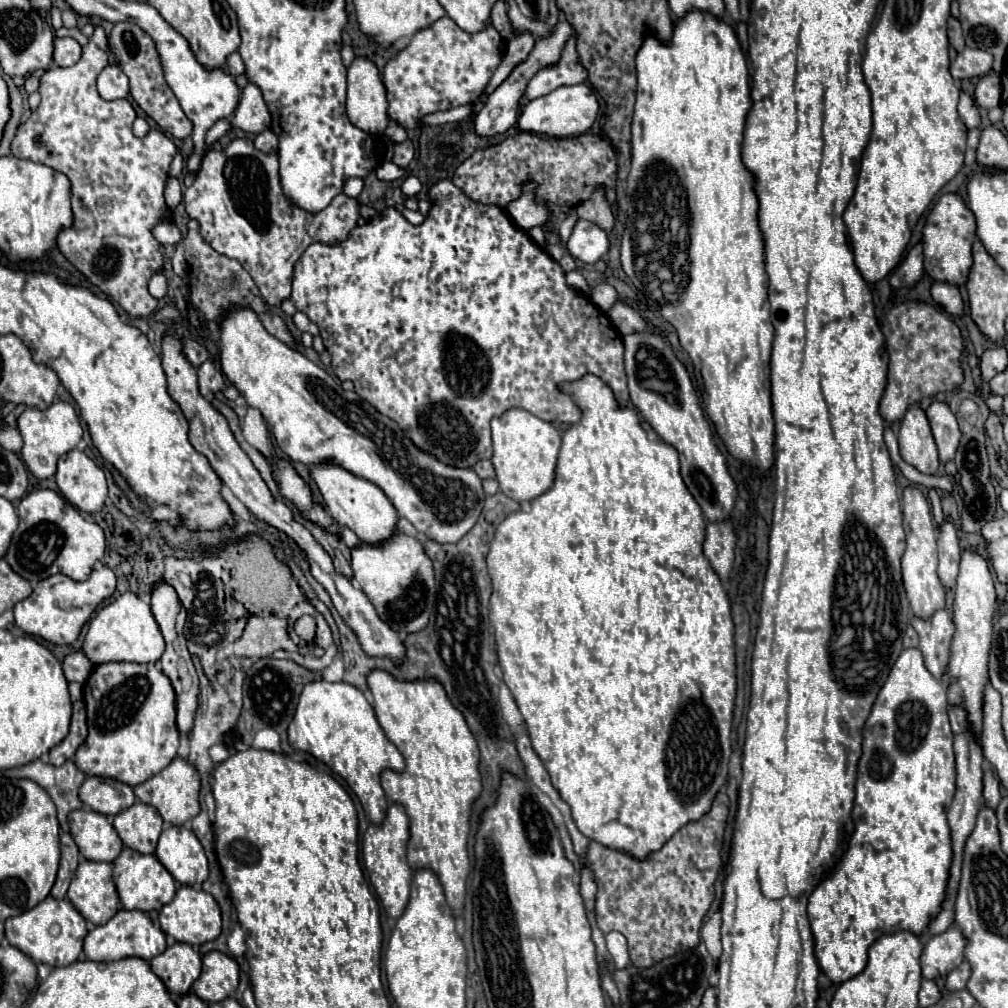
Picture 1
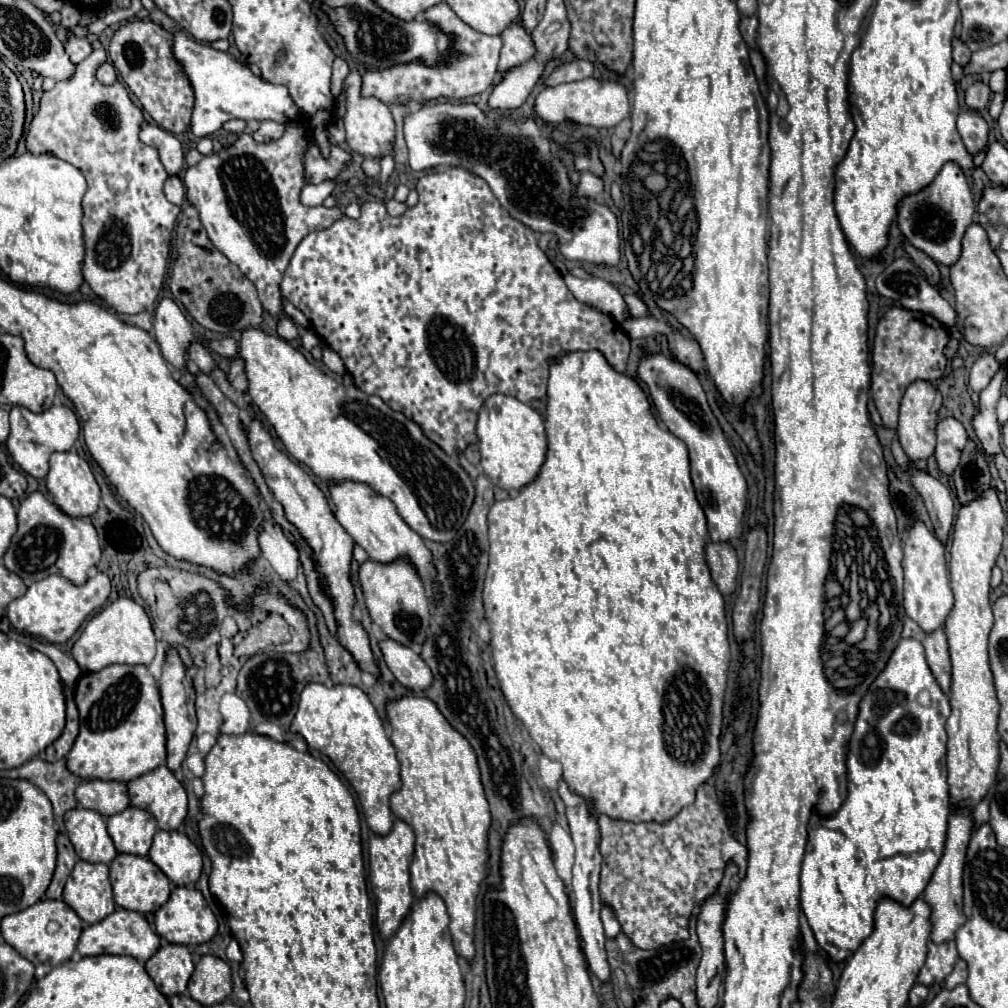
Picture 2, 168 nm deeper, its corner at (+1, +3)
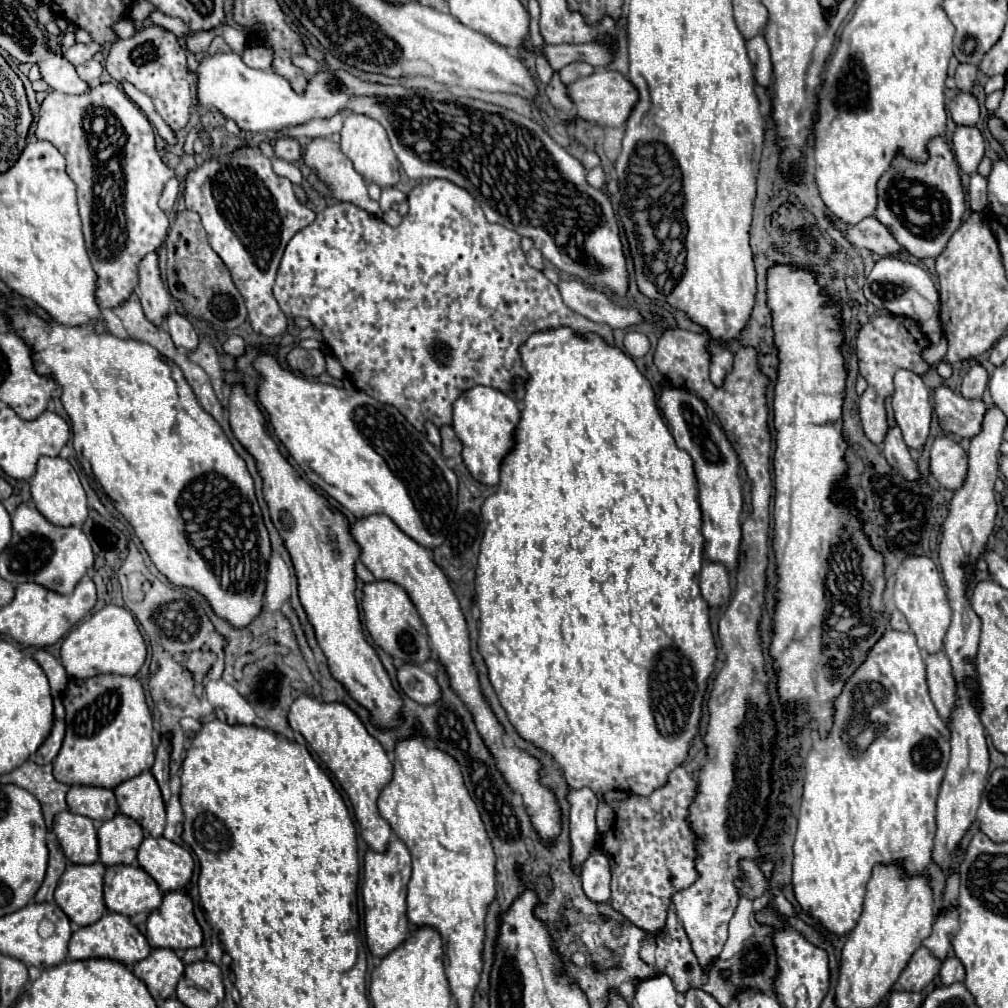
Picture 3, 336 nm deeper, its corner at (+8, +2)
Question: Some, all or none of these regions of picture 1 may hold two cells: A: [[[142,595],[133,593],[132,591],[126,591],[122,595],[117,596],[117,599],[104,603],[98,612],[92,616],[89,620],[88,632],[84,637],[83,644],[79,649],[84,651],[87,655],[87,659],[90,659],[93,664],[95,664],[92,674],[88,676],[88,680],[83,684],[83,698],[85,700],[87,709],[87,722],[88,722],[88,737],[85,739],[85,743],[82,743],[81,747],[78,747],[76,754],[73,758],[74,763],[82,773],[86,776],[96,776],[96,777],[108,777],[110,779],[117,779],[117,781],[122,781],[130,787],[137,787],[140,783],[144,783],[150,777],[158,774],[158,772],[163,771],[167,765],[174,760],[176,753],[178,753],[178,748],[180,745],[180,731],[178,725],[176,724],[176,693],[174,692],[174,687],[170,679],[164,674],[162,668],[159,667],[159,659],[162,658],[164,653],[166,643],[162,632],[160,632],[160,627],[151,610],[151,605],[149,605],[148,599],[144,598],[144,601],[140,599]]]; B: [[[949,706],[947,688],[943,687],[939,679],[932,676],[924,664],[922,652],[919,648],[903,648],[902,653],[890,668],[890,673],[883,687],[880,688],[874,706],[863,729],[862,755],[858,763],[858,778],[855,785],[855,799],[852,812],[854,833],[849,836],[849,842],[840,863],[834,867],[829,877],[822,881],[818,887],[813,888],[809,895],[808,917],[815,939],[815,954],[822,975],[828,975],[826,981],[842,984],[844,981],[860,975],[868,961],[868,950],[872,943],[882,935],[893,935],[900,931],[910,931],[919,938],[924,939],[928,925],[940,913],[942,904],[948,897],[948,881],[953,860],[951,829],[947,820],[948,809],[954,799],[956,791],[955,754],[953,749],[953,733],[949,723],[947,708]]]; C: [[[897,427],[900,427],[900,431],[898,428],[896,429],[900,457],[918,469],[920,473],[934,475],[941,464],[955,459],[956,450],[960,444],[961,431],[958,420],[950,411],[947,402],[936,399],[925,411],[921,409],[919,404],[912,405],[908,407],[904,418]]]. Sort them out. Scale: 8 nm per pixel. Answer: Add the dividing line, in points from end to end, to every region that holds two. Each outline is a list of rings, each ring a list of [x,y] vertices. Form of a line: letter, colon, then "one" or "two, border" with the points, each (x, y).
A: two, border (157, 663), (118, 660), (101, 662), (95, 665)
B: one
C: two, border (925, 411), (924, 413), (941, 463)

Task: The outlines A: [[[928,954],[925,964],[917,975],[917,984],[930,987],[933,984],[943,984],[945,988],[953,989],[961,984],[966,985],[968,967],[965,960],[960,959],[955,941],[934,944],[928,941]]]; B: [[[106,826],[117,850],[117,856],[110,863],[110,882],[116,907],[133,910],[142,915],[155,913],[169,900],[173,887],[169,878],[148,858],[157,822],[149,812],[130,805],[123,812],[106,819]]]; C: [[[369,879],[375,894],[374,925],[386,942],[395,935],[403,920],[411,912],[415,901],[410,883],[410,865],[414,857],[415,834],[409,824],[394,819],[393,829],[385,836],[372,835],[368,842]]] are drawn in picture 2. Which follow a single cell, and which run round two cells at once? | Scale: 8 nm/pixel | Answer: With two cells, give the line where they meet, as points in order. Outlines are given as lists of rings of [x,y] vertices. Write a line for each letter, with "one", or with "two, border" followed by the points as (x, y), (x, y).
A: two, border (959, 959), (953, 964), (952, 970), (946, 976), (943, 983)
B: two, border (118, 853), (132, 853), (147, 857)
C: one

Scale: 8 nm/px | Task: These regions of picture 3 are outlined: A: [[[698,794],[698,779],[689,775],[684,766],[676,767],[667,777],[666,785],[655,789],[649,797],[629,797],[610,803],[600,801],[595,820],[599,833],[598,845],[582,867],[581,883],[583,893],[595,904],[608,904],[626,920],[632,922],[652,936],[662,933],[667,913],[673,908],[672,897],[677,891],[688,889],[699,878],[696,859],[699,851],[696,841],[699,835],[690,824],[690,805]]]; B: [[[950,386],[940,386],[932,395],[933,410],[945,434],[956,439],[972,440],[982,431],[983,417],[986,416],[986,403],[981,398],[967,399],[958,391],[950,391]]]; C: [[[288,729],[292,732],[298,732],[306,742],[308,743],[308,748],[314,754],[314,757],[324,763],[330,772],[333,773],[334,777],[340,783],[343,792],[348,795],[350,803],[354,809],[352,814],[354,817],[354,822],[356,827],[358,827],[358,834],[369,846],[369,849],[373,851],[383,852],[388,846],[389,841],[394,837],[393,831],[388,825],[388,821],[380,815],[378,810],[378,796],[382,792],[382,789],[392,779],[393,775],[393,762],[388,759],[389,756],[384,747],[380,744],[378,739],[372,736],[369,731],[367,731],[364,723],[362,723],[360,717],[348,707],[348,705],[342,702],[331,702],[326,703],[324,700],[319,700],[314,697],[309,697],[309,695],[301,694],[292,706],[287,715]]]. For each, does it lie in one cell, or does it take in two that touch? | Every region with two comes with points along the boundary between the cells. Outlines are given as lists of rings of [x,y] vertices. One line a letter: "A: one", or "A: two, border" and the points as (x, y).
A: two, border (598, 845), (608, 860), (610, 874), (609, 902)
B: one
C: one

